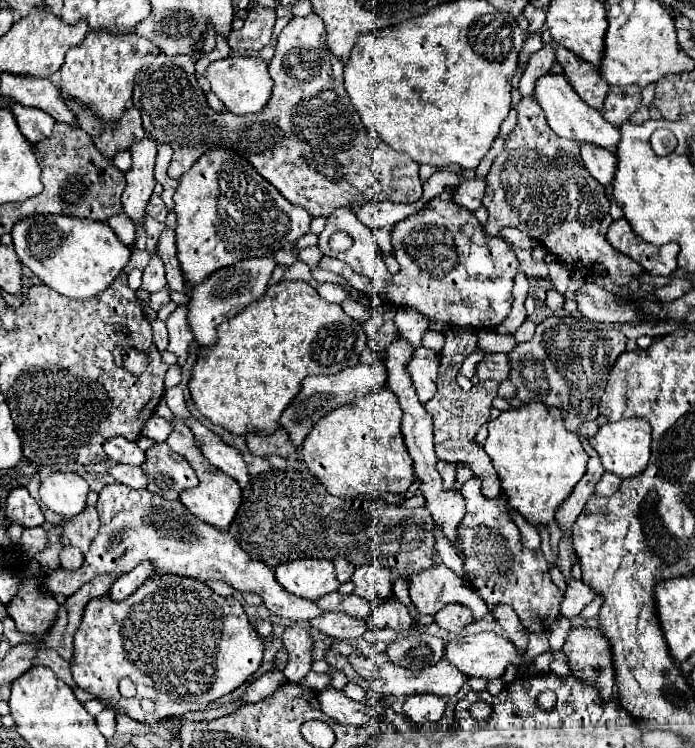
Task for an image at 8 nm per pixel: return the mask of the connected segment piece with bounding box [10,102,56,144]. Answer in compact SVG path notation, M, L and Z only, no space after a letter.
M14 102L10 106L10 112L14 114L20 132L24 134L24 138L32 144L48 138L52 134L52 128L56 124L56 120L50 114L44 114L38 108L28 108L20 102Z

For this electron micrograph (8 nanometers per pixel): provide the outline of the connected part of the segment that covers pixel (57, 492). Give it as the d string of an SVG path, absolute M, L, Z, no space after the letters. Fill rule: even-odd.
M52 472L40 484L40 500L56 514L76 516L84 510L88 482L76 472Z

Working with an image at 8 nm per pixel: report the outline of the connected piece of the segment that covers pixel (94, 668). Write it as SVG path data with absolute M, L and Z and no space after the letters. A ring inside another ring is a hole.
M156 574L156 578L148 578L132 596L122 602L114 602L110 594L104 594L86 604L82 622L74 634L70 670L74 682L100 700L106 708L152 724L154 718L204 710L212 700L236 690L260 668L262 654L264 640L250 626L248 616L236 596L218 596L196 578ZM124 676L128 676L136 686L134 698L124 698L118 692L118 682ZM142 698L152 698L156 702L156 712L146 714L140 708Z

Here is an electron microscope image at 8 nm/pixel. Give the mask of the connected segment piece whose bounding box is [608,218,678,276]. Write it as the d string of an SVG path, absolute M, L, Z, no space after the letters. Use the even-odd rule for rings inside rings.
M626 218L612 222L612 226L608 230L608 242L618 252L622 252L622 254L630 256L634 262L638 262L652 276L668 276L676 270L678 246L676 244L654 246L654 244L644 242L642 238L638 238L632 232Z

